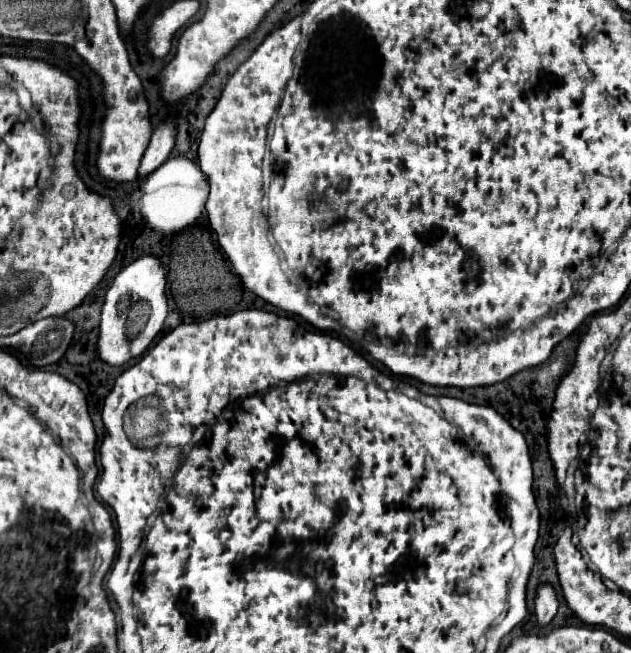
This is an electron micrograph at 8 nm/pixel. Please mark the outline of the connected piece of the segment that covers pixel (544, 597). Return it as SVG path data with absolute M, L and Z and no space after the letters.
M542 583L536 591L534 597L534 605L536 605L536 619L540 625L546 625L552 621L552 617L558 611L558 593L554 591L554 587L550 583Z

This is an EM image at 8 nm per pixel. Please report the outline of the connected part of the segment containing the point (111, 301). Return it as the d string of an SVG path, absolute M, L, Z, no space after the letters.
M142 255L116 275L112 287L106 291L100 319L98 353L102 361L120 367L148 349L168 317L166 285L166 267L158 255Z

